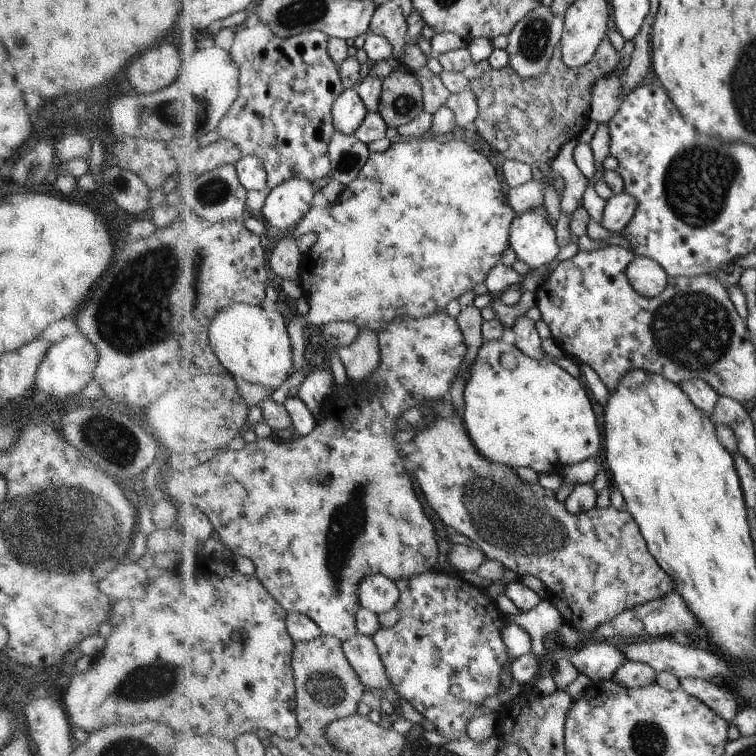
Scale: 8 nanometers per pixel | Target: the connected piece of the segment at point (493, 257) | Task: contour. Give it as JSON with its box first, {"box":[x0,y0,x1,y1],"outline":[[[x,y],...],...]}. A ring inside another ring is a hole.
{"box":[301,136,516,333],"outline":[[[461,136],[448,140],[448,142],[440,142],[432,137],[413,138],[404,140],[404,142],[395,142],[387,152],[372,153],[360,177],[352,185],[347,186],[344,195],[339,200],[328,202],[322,208],[316,206],[308,214],[308,218],[302,222],[302,224],[312,224],[317,230],[316,234],[322,232],[322,238],[318,236],[318,244],[306,254],[303,266],[301,285],[311,307],[307,317],[308,321],[317,326],[349,321],[358,324],[361,328],[368,326],[380,333],[390,327],[392,320],[397,320],[400,316],[428,318],[428,316],[434,315],[434,312],[445,310],[448,302],[452,302],[462,296],[464,292],[474,289],[476,284],[485,283],[488,272],[496,266],[508,248],[508,230],[512,230],[510,222],[515,220],[514,216],[516,216],[512,206],[506,204],[503,183],[498,180],[490,160],[472,146],[468,146]]]}

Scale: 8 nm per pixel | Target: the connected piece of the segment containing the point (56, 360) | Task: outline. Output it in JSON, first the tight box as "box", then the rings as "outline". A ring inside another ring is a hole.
{"box":[36,332,97,400],"outline":[[[81,332],[68,336],[51,346],[40,363],[36,375],[36,387],[39,390],[63,400],[68,396],[79,394],[86,388],[86,384],[93,379],[93,372],[97,365],[97,348]]]}

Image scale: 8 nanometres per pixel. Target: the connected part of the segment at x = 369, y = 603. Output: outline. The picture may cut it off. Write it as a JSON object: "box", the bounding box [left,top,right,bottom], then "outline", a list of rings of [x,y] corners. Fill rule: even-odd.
{"box":[360,576,402,615],"outline":[[[368,576],[360,589],[361,605],[378,615],[398,609],[402,600],[401,585],[388,576]]]}

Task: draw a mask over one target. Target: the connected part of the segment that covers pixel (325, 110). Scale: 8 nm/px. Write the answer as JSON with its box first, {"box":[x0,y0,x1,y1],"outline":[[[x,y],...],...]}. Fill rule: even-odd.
{"box":[213,23,347,191],"outline":[[[262,23],[254,28],[239,27],[236,34],[229,51],[241,69],[241,96],[213,138],[232,140],[236,148],[242,150],[243,157],[262,158],[269,173],[268,187],[272,191],[293,179],[310,180],[313,183],[330,178],[333,175],[330,146],[338,132],[333,111],[347,90],[340,65],[329,52],[330,36],[323,31],[312,31],[282,38],[276,36],[270,26]]]}

